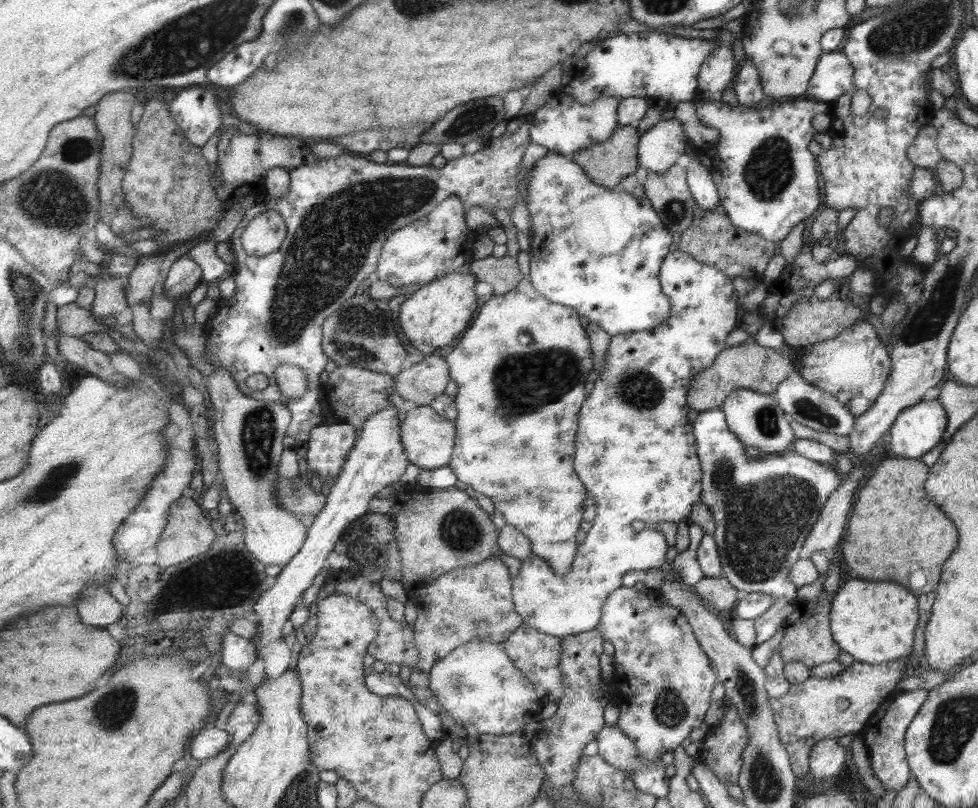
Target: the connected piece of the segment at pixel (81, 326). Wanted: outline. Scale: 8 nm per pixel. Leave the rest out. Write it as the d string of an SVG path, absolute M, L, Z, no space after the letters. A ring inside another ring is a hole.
M71 302L57 308L57 328L65 332L66 336L81 338L89 332L99 332L105 326L96 322L91 311L83 309L79 303Z

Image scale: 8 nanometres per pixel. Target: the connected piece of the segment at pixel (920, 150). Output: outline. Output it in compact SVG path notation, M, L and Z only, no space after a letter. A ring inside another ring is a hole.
M930 124L919 129L918 136L910 142L906 154L910 162L915 167L921 167L927 170L934 170L939 161L943 161L943 156L937 150L937 130Z

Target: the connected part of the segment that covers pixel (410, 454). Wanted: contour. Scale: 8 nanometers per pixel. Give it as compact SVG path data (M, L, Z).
M429 405L412 406L405 415L401 427L399 427L399 434L400 443L409 463L427 470L449 465L451 453L454 452L454 445L456 444L455 422L443 418Z

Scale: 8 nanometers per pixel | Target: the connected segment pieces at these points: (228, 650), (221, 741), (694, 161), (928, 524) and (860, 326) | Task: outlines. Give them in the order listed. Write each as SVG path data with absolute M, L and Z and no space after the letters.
M228 628L221 633L221 662L230 673L243 675L247 667L257 661L257 652L250 641L233 634Z
M201 729L195 733L195 737L191 737L189 755L195 760L206 761L224 752L226 746L229 746L229 740L230 736L225 729Z
M697 156L689 157L686 170L686 182L693 195L697 208L714 210L718 204L718 194L712 181L712 174L708 165L701 165Z
M897 457L893 460L885 459L880 462L873 471L873 475L867 484L859 490L857 504L853 506L853 514L847 522L847 534L841 542L841 556L843 562L863 580L893 580L901 586L907 586L907 574L921 570L925 576L925 586L921 586L915 594L927 594L933 590L939 582L939 572L943 566L941 562L947 560L947 556L957 546L957 532L955 526L929 502L929 498L923 492L923 482L929 474L929 468L918 459Z
M859 319L835 338L798 350L796 362L807 384L835 396L843 408L856 417L871 408L890 376L890 353L887 352L884 344L877 340L873 326L866 319Z

